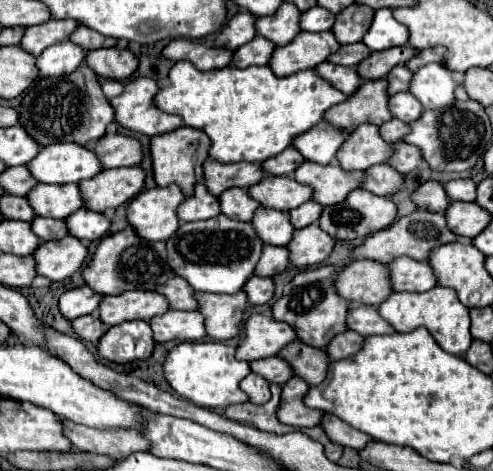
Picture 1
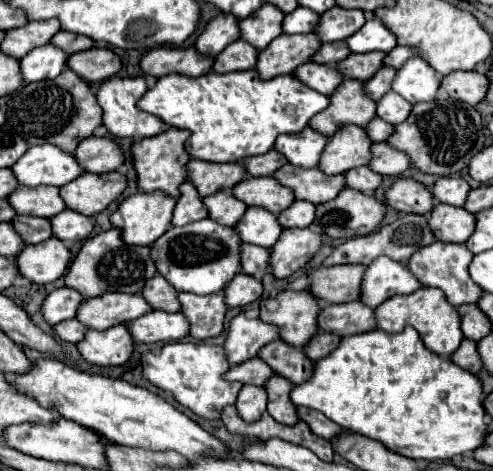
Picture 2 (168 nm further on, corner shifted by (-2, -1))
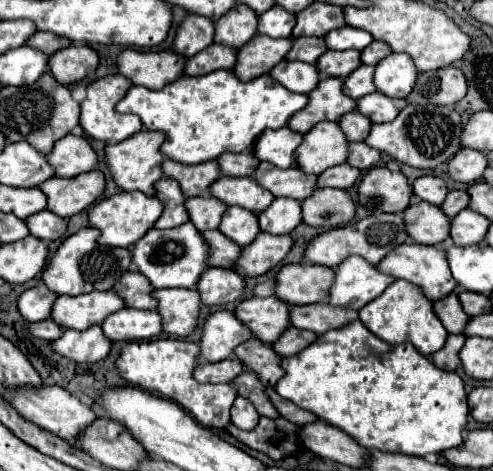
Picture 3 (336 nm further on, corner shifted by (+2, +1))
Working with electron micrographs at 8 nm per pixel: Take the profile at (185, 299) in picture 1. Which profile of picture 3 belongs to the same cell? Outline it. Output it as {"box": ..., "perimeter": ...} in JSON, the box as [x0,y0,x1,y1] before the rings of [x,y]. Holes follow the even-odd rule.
{"box":[112,272,156,310],"perimeter":[[[126,272],[124,278],[120,278],[120,284],[112,288],[128,308],[138,310],[156,310],[156,300],[150,296],[152,286],[140,272]]]}

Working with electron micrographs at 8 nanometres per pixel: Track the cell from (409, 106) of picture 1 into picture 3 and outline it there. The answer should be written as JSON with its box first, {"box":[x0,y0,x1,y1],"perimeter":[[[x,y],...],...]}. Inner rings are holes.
{"box":[356,92,398,122],"perimeter":[[[372,92],[360,100],[356,100],[356,110],[364,116],[368,116],[372,122],[390,122],[398,116],[398,104],[380,94],[380,92]]]}

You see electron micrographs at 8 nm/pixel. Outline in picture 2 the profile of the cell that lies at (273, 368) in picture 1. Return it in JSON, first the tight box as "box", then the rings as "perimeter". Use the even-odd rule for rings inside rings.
{"box":[224,358,272,386],"perimeter":[[[252,358],[248,362],[242,362],[238,366],[232,366],[224,378],[230,380],[238,380],[242,384],[256,384],[256,386],[264,386],[264,382],[268,382],[268,378],[272,378],[272,368],[266,362],[260,362],[260,358]]]}

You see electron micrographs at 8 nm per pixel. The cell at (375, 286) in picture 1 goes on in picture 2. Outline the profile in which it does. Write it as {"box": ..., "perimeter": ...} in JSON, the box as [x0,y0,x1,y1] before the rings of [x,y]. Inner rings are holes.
{"box":[308,266,364,304],"perimeter":[[[320,266],[318,270],[308,272],[312,278],[310,292],[328,302],[344,304],[360,298],[360,282],[364,276],[364,266]]]}

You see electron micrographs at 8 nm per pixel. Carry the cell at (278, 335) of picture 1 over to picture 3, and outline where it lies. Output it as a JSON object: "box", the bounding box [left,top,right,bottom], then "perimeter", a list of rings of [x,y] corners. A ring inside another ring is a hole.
{"box":[200,312,250,362],"perimeter":[[[214,312],[202,326],[200,362],[220,362],[232,356],[234,348],[250,338],[250,330],[232,312]]]}

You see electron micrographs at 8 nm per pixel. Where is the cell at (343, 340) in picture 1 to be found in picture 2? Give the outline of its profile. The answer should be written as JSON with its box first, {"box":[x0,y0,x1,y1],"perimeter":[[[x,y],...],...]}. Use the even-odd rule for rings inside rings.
{"box":[304,332,340,360],"perimeter":[[[320,332],[320,334],[316,334],[312,340],[310,340],[310,344],[308,344],[308,348],[304,348],[304,352],[308,354],[308,358],[310,360],[320,360],[320,358],[326,358],[330,352],[334,352],[336,348],[338,348],[338,344],[340,344],[340,336],[336,336],[336,334],[328,334],[328,332]]]}

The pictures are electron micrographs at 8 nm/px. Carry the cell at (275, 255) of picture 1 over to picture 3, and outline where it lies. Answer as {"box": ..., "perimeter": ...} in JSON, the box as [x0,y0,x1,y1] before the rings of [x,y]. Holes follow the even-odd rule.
{"box":[202,230,240,268],"perimeter":[[[218,230],[202,232],[202,236],[204,240],[208,240],[208,246],[212,246],[212,258],[208,258],[208,264],[218,268],[232,268],[236,258],[240,256],[240,246]]]}

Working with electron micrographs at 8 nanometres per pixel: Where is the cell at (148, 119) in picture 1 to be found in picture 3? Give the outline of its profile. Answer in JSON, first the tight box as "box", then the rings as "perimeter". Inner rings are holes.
{"box":[80,74,142,144],"perimeter":[[[120,74],[104,76],[104,78],[98,78],[98,80],[88,84],[86,98],[80,102],[80,126],[86,132],[86,136],[112,144],[112,142],[122,142],[122,140],[126,140],[132,134],[142,130],[142,122],[140,122],[138,116],[120,114],[120,112],[114,110],[114,106],[118,104],[122,94],[128,92],[130,86],[132,86],[132,82],[128,82],[128,78],[124,78]]]}

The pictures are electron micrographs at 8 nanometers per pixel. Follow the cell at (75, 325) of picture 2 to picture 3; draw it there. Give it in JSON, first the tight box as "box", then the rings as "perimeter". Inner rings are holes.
{"box":[28,320,62,340],"perimeter":[[[42,320],[42,322],[34,322],[34,324],[28,324],[28,330],[34,338],[40,338],[40,340],[56,340],[56,336],[62,334],[62,328],[58,324],[54,324],[52,320]]]}

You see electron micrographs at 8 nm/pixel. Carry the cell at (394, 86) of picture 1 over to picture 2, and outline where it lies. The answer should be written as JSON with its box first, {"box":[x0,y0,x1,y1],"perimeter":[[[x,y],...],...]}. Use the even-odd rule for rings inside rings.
{"box":[366,66,396,100],"perimeter":[[[382,66],[382,70],[372,78],[368,80],[366,84],[366,94],[372,98],[372,100],[380,100],[390,88],[392,88],[392,78],[396,76],[396,70],[392,70],[390,66]]]}

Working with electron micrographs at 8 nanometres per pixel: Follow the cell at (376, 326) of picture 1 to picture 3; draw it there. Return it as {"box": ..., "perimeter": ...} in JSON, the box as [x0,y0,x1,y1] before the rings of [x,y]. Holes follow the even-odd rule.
{"box":[290,304,358,334],"perimeter":[[[330,304],[290,306],[290,324],[300,330],[310,330],[316,334],[328,332],[330,328],[340,328],[356,318],[358,318],[358,312],[336,308]]]}

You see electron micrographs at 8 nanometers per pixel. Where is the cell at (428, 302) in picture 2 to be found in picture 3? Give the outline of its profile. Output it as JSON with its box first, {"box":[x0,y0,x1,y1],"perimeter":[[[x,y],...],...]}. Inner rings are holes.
{"box":[358,280,448,356],"perimeter":[[[394,280],[394,284],[388,286],[378,298],[374,298],[364,308],[360,308],[358,318],[380,340],[390,344],[410,342],[424,356],[434,354],[446,342],[448,336],[446,328],[442,326],[442,322],[432,310],[432,302],[422,294],[420,288],[412,286],[406,280]]]}

